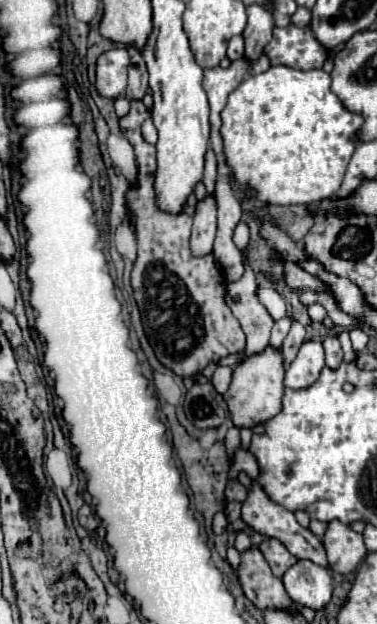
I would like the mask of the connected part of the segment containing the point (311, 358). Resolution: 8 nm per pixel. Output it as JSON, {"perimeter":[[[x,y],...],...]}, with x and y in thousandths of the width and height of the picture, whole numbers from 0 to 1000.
{"perimeter":[[[833,545],[806,548],[790,561],[790,571],[780,574],[780,580],[759,593],[753,619],[775,622],[775,625],[817,622],[844,609],[854,590],[859,590],[859,558],[854,558],[854,551],[833,548]]]}

